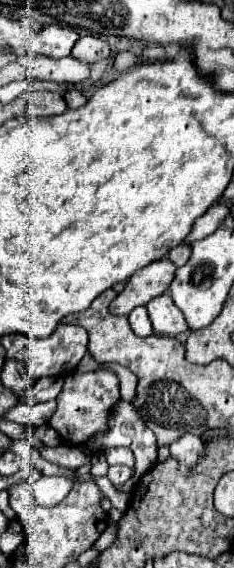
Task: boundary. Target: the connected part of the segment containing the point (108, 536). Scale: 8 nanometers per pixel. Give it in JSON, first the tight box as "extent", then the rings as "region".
{"extent":[93,526,117,552],"region":[[[107,526],[107,530],[99,536],[99,540],[93,544],[93,548],[95,550],[99,550],[99,552],[103,552],[105,548],[109,548],[111,546],[111,542],[115,540],[115,536],[117,536],[117,526]]]}

